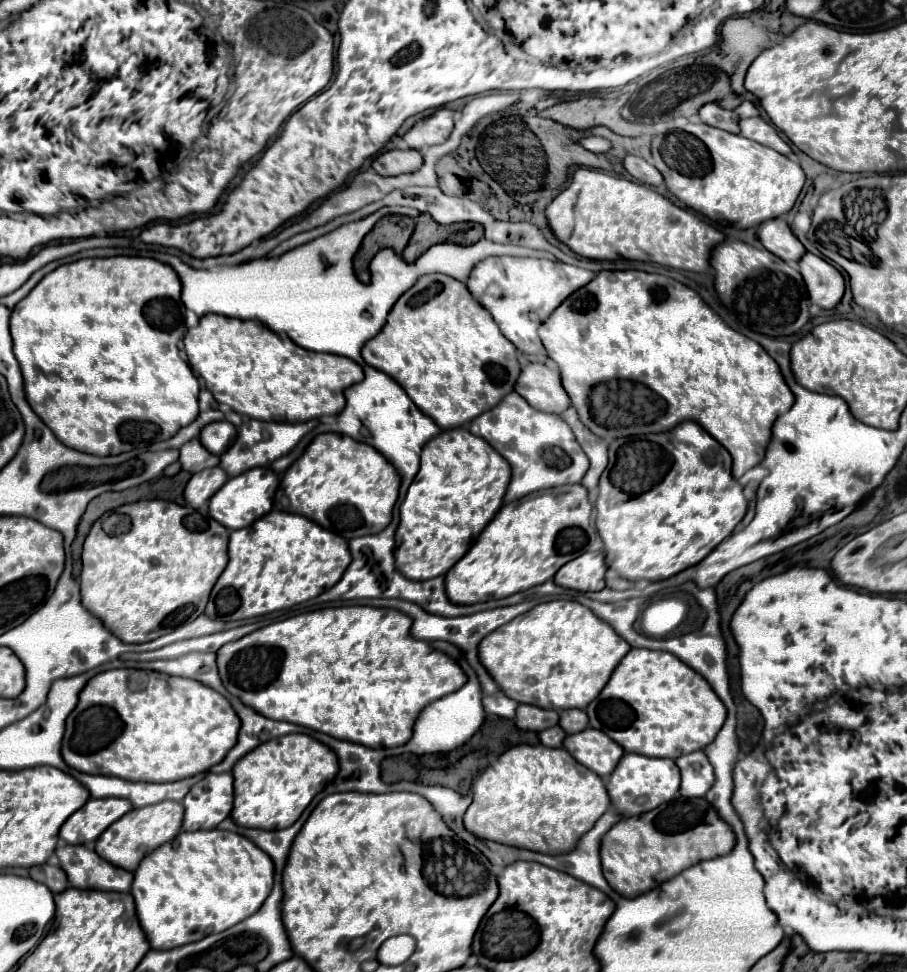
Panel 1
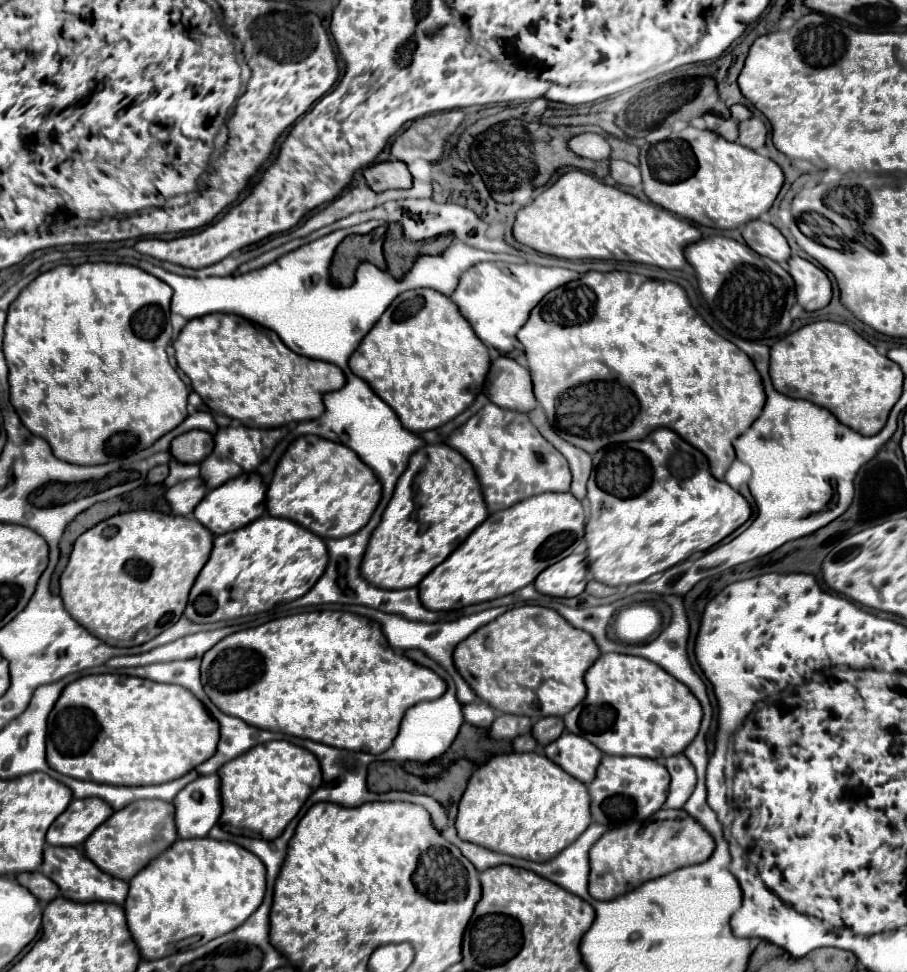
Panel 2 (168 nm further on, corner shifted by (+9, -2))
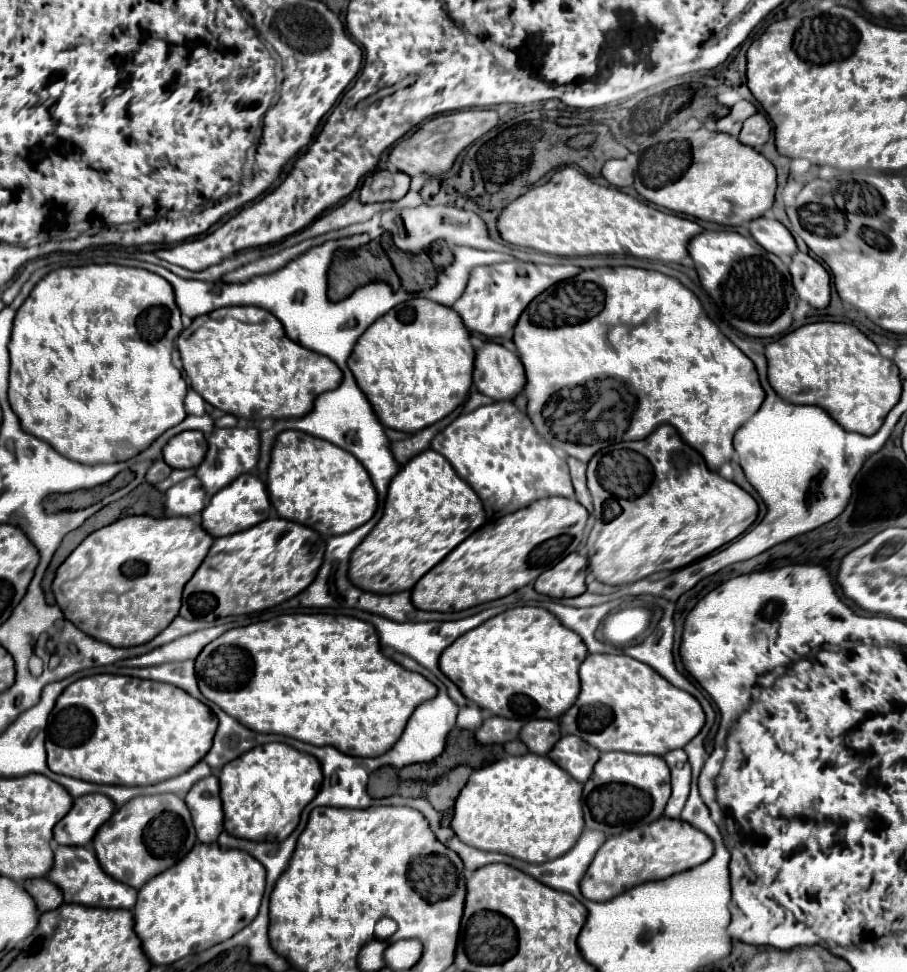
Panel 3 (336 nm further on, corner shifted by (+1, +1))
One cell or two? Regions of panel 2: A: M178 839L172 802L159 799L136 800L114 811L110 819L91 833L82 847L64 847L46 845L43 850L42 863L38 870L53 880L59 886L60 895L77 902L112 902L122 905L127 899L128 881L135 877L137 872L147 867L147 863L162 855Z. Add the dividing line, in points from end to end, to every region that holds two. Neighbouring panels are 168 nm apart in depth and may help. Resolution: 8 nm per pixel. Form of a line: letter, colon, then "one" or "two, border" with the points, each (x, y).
A: two, border (82, 847), (81, 849), (84, 853), (97, 866), (127, 881)

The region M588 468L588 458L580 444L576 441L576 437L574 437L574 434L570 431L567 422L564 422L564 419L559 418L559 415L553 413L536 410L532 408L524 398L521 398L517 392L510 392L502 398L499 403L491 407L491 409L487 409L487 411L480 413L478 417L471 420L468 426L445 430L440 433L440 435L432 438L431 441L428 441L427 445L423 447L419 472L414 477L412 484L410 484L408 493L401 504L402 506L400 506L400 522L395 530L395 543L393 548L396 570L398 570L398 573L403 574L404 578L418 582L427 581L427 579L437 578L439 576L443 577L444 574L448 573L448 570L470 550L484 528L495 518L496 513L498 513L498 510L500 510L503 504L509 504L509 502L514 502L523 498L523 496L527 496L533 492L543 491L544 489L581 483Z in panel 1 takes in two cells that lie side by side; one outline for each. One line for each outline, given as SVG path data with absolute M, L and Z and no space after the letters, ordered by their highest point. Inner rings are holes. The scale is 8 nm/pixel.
M510 392L491 409L480 413L468 424L469 431L488 442L510 465L510 483L503 504L530 493L581 483L589 461L564 419L553 413L532 408L517 392Z
M468 426L455 427L440 433L427 442L421 451L419 472L414 477L402 506L400 522L395 530L393 557L398 573L408 580L423 582L444 576L464 557L474 542L503 506L504 496L510 483L510 465L488 442L474 436Z

